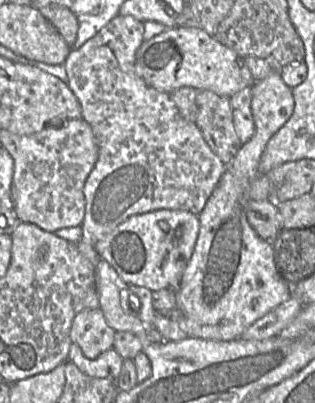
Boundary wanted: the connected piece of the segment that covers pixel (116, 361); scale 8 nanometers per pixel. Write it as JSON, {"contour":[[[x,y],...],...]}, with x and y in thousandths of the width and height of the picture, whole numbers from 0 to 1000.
{"contour":[[[238,851],[222,856],[216,896],[235,901],[267,928],[308,938],[349,938],[371,943],[394,891],[362,866],[330,871],[302,891],[273,886]]]}

